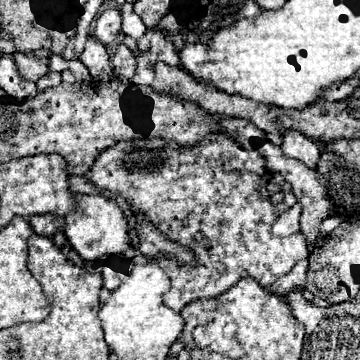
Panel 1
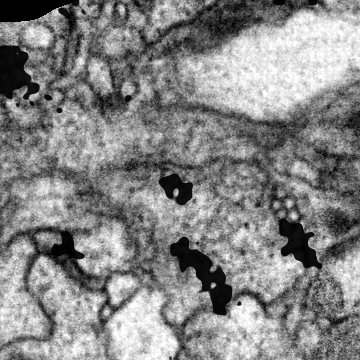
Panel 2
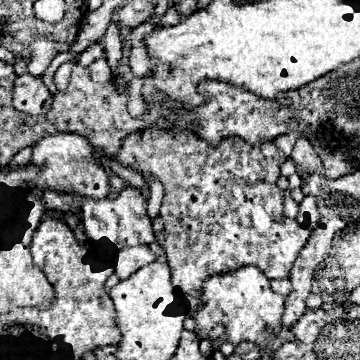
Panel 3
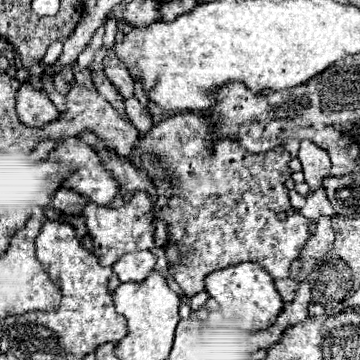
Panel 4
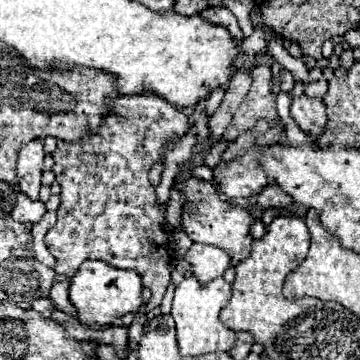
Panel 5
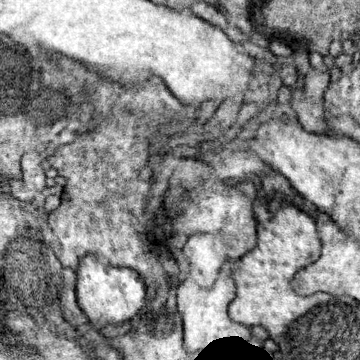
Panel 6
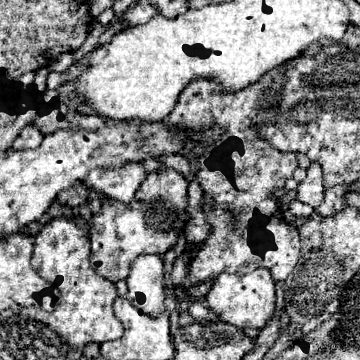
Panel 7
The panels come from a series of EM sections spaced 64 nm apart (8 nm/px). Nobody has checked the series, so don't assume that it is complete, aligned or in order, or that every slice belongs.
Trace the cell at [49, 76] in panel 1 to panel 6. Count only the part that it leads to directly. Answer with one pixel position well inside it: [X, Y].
[289, 78]

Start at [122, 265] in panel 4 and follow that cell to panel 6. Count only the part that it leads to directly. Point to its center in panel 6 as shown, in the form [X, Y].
[206, 254]

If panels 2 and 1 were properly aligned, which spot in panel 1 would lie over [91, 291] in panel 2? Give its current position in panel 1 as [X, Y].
[90, 275]

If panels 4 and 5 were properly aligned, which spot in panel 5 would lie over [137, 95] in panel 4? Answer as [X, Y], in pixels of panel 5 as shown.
[211, 91]

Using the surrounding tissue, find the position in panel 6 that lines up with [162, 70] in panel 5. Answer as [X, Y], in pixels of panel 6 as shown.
[168, 66]

